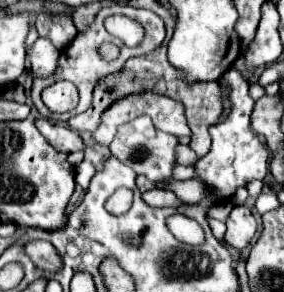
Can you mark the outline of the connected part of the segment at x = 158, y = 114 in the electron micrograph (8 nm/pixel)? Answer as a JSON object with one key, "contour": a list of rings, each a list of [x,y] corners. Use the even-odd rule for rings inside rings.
{"contour":[[[133,93],[133,97],[121,97],[121,101],[115,101],[113,105],[109,105],[109,109],[105,109],[103,121],[97,127],[97,131],[93,133],[95,141],[101,145],[109,145],[113,141],[117,127],[139,115],[149,115],[153,119],[153,125],[157,129],[163,129],[165,133],[171,133],[171,135],[183,137],[183,139],[191,137],[191,129],[187,127],[187,121],[185,121],[185,107],[179,101],[173,101],[169,97],[157,97],[157,93]]]}

